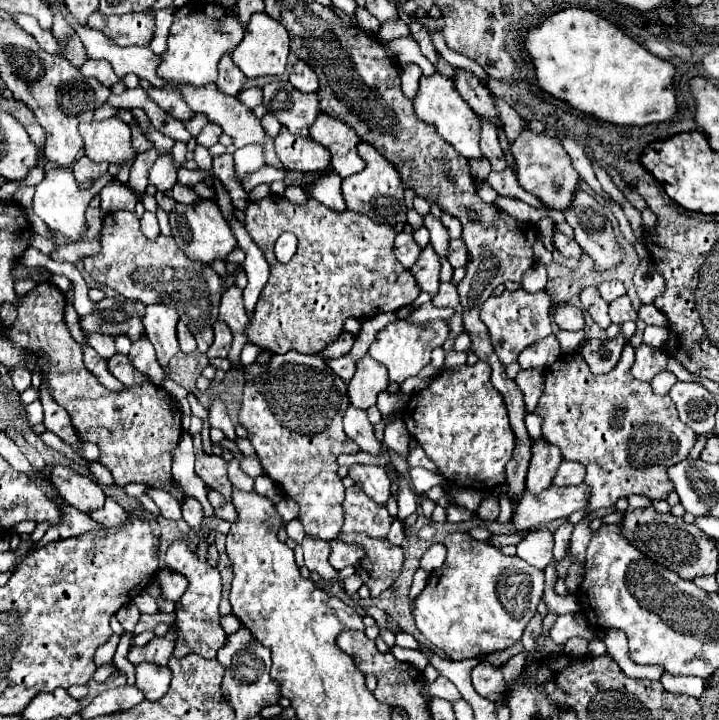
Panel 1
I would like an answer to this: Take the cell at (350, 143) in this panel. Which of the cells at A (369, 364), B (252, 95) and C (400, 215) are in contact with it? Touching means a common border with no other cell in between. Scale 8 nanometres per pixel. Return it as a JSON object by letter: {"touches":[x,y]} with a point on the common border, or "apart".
{"A":"apart","B":"apart","C":{"touches":[361,158]}}

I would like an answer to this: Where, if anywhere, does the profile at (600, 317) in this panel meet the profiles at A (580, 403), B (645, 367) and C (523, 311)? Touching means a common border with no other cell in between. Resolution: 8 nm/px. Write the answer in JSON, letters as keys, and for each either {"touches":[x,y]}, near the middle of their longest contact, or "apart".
{"A":"apart","B":"apart","C":"apart"}

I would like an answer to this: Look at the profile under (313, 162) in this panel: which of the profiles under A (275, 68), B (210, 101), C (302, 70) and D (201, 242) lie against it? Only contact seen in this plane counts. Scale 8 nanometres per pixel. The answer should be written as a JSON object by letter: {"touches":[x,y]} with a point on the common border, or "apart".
{"A":"apart","B":{"touches":[277,156]},"C":"apart","D":"apart"}

